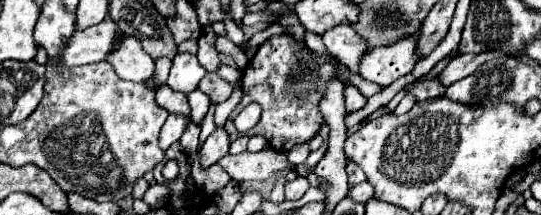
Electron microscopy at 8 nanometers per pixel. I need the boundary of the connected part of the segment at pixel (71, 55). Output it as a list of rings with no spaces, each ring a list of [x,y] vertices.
[[[105,18],[101,24],[85,28],[85,32],[75,32],[73,40],[61,54],[63,66],[83,66],[107,60],[107,56],[119,46],[125,34],[113,24],[113,20]]]

